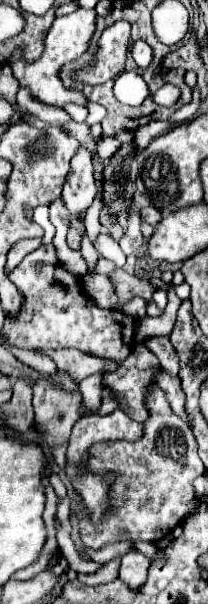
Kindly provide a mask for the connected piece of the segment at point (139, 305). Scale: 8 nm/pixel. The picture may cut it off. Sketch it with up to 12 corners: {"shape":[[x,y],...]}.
{"shape":[[134,296],[122,310],[134,318],[146,316],[148,300]]}

